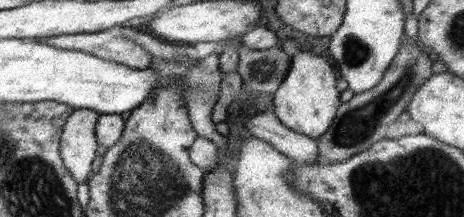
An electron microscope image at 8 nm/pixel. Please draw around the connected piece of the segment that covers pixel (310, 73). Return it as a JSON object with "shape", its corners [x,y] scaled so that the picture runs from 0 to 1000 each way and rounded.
{"shape":[[[677,235],[634,253],[627,300],[616,364],[591,429],[584,502],[625,599],[685,645],[707,599],[737,479],[735,424],[726,410],[726,318],[711,267],[688,258]]]}

